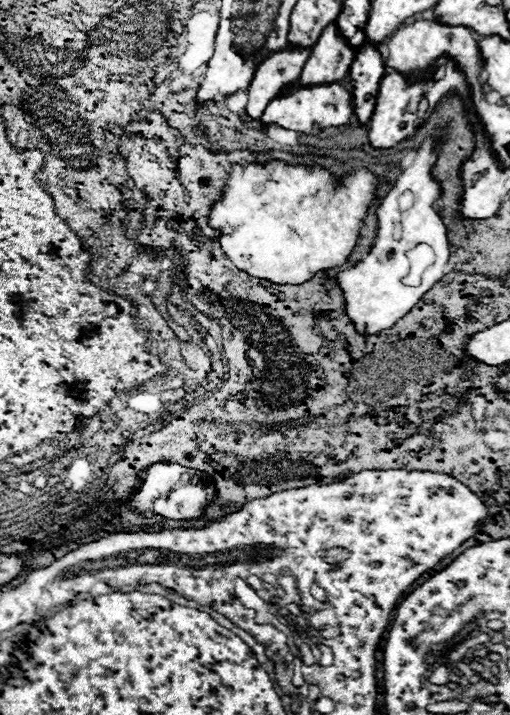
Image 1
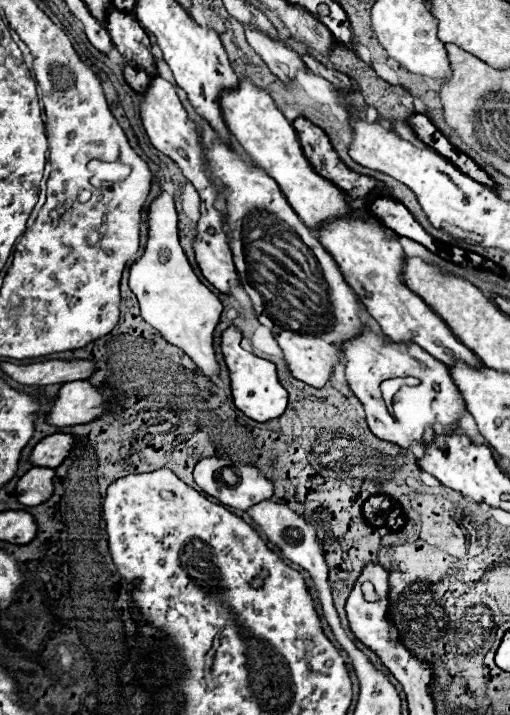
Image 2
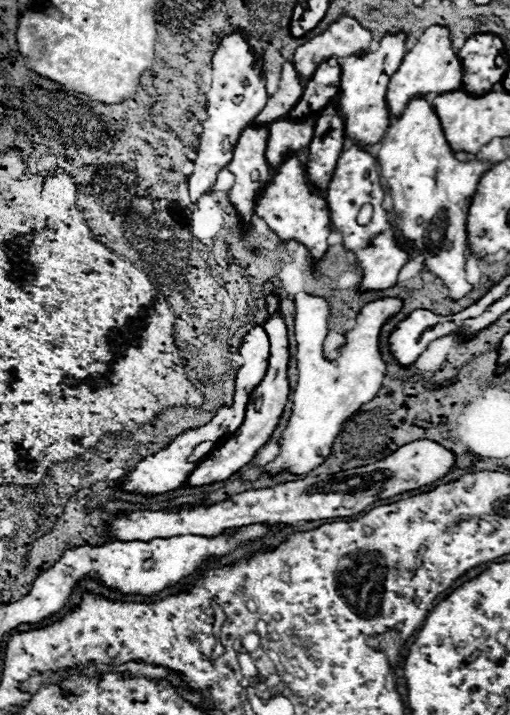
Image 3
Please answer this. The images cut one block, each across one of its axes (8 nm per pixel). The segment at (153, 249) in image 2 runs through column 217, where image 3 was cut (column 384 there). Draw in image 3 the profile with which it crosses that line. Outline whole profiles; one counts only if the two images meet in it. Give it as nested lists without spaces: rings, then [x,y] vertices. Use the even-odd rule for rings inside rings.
[[[306,292],[296,294],[296,362],[298,362],[298,384],[294,390],[294,408],[290,422],[280,440],[280,454],[266,464],[270,474],[284,468],[304,474],[322,464],[332,450],[334,438],[338,436],[342,424],[350,414],[354,414],[364,402],[372,400],[380,390],[386,376],[386,362],[380,352],[380,330],[382,326],[396,316],[404,300],[402,298],[378,298],[362,306],[356,316],[356,326],[344,332],[344,344],[338,350],[334,362],[324,358],[324,338],[328,336],[328,316],[330,304],[326,298],[312,296]]]

